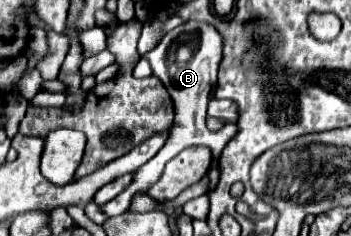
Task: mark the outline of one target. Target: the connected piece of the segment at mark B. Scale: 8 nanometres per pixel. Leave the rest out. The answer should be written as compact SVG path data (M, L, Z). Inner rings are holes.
M189 21L189 23L183 23L183 25L175 27L173 31L169 31L161 39L161 43L153 51L149 51L145 57L147 57L147 61L153 67L153 75L163 81L163 85L167 87L167 91L169 91L169 95L171 95L171 99L175 103L175 125L171 129L171 135L169 135L165 147L151 161L147 161L145 165L139 167L137 177L133 179L133 183L123 193L119 193L115 199L111 199L109 203L105 203L101 207L107 217L117 217L117 215L125 213L127 207L129 207L129 203L131 203L131 197L137 191L147 193L147 189L161 177L165 163L169 159L173 159L181 149L193 147L193 145L205 145L205 147L209 147L213 157L215 157L207 173L209 185L206 193L208 194L215 188L215 185L219 181L219 153L223 151L223 147L227 145L227 141L231 141L231 137L237 133L236 124L227 123L223 127L223 121L205 115L207 113L207 103L209 103L209 99L213 97L213 91L215 91L217 67L219 67L219 61L221 61L221 35L219 35L219 31L213 25L209 25L205 21ZM205 117L207 117L207 127L211 131L205 127Z

